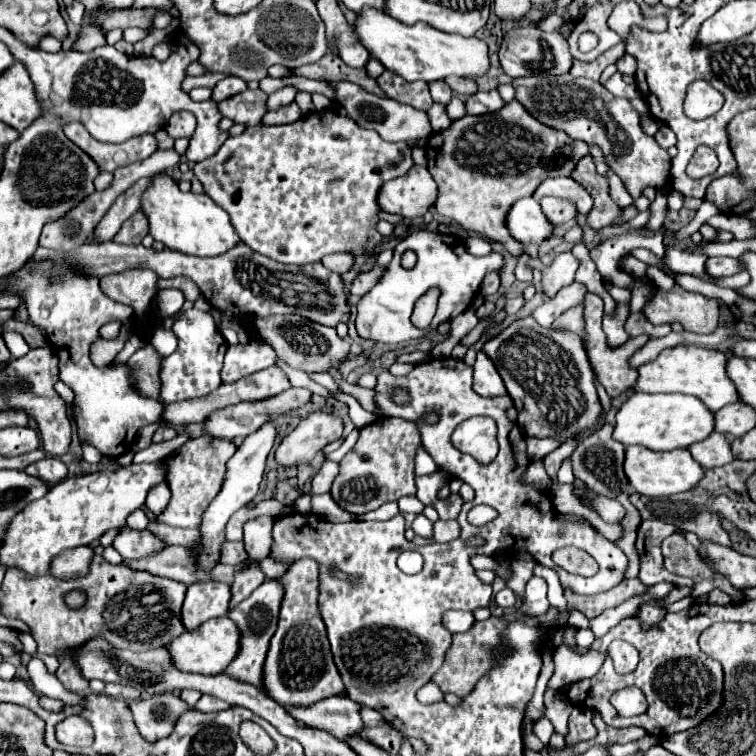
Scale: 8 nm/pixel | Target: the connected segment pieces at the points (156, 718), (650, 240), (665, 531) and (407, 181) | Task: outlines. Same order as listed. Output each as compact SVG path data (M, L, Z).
M170 692L130 702L130 710L138 726L138 732L148 742L156 742L168 736L168 732L172 732L172 722L176 722L176 716L180 716L180 712L188 708L190 706L184 700L180 700L178 694Z
M630 232L630 234L622 234L622 236L616 236L616 238L610 238L602 244L598 244L590 256L592 260L596 262L596 268L598 272L608 278L612 284L616 286L622 286L622 288L632 288L632 276L628 276L626 272L620 270L618 266L618 260L620 256L628 254L632 248L648 248L652 250L658 258L664 258L666 254L666 248L662 244L662 234L658 232L656 236L642 236L642 234L636 234L636 232Z
M644 520L638 526L638 538L636 538L636 548L640 554L640 574L638 578L652 586L658 584L662 580L668 580L676 586L692 586L692 582L684 580L682 576L668 576L668 572L664 570L664 562L662 562L662 552L660 552L660 544L666 536L670 536L676 530L674 524L662 522L662 520Z
M414 166L408 176L384 184L380 190L380 208L404 218L420 218L434 206L436 196L438 188L430 172L422 166Z

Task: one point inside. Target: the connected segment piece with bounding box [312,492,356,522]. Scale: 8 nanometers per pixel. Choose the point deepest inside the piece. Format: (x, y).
(323, 505)

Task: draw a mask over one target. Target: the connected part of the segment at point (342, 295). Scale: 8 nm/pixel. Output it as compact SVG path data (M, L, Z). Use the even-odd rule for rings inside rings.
M108 240L98 246L80 246L74 252L56 252L38 248L36 256L56 256L60 264L72 264L74 268L88 268L94 276L108 276L118 274L132 268L150 268L160 278L172 278L172 276L188 276L192 278L198 288L202 290L204 298L212 304L212 308L220 312L234 312L234 316L244 324L244 328L250 334L250 342L254 346L234 346L228 348L222 368L222 380L224 382L236 382L244 376L250 376L258 370L264 370L276 362L276 354L270 346L258 336L254 324L250 324L250 318L254 314L258 316L270 316L270 314L298 314L304 318L310 318L314 322L336 326L340 322L348 322L348 294L344 292L344 282L340 274L330 272L320 262L318 264L306 264L306 270L300 266L280 264L274 260L268 260L266 256L260 256L252 252L244 242L240 242L232 252L214 256L214 258L200 258L200 256L188 256L170 248L164 250L152 250L128 244L118 244L114 240Z

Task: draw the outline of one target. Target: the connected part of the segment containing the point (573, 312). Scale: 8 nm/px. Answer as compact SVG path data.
M582 304L566 310L562 316L558 316L554 320L554 324L550 328L552 330L568 330L568 332L574 332L580 338L584 338L586 336L586 330L584 330L584 314L582 314L582 310L584 310Z

